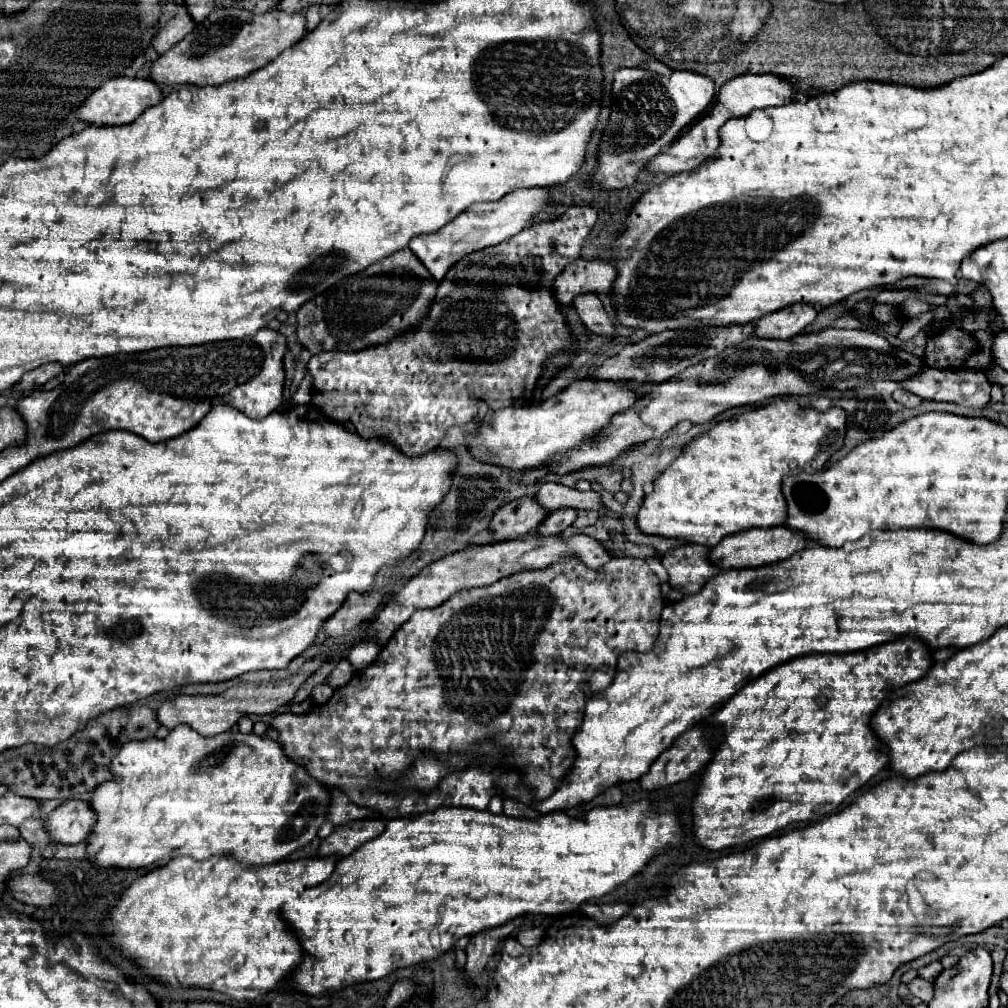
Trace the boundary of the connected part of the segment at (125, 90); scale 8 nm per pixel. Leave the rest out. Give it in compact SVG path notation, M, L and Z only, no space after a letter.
M113 78L109 82L105 82L99 90L95 90L79 108L77 108L77 118L81 122L87 124L97 124L97 126L123 126L123 124L131 124L141 112L145 112L147 108L155 106L161 102L161 88L151 82L151 80L143 80L143 78Z

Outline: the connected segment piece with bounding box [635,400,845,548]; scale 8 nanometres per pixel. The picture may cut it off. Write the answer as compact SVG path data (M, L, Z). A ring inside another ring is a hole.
M771 400L769 404L765 404L761 408L755 408L755 410L749 410L749 412L741 412L741 414L737 414L731 420L723 420L723 422L715 424L711 430L707 430L701 436L693 438L683 448L681 456L677 460L673 460L669 464L669 468L653 482L653 486L655 486L653 492L645 496L643 506L639 508L639 512L635 516L637 526L643 530L643 534L655 534L655 536L663 536L663 538L679 538L679 540L685 540L685 542L691 542L691 544L703 544L707 548L717 546L717 542L721 542L721 538L725 538L729 534L735 534L735 532L743 532L743 530L749 530L749 528L781 526L785 522L785 518L787 518L785 498L779 496L781 478L783 476L795 476L795 474L801 474L801 472L807 472L807 474L819 472L823 468L825 460L843 446L843 438L845 438L845 412L841 408L835 408L835 406L829 408L827 412L817 412L813 408L801 408L797 402L791 402L791 400Z

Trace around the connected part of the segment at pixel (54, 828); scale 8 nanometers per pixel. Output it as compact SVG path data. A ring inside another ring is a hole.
M65 800L53 812L43 816L43 828L53 844L79 844L83 842L95 822L93 810L87 802Z

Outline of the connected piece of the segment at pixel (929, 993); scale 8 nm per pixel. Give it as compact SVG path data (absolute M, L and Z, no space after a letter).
M915 978L911 982L911 994L917 996L919 1000L923 1000L925 1004L929 1004L933 1000L933 984L923 978Z

